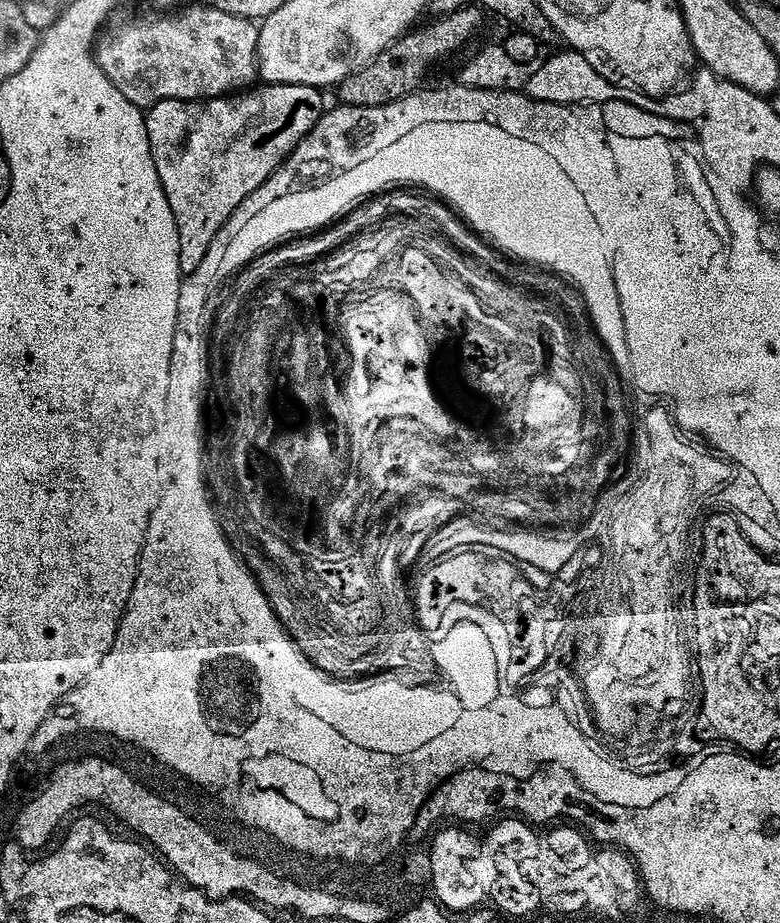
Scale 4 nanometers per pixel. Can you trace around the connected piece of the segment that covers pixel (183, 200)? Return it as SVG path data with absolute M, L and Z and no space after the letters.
M264 84L214 100L163 100L147 113L148 137L178 226L180 270L192 276L232 215L284 165L324 117L325 93L297 84Z

